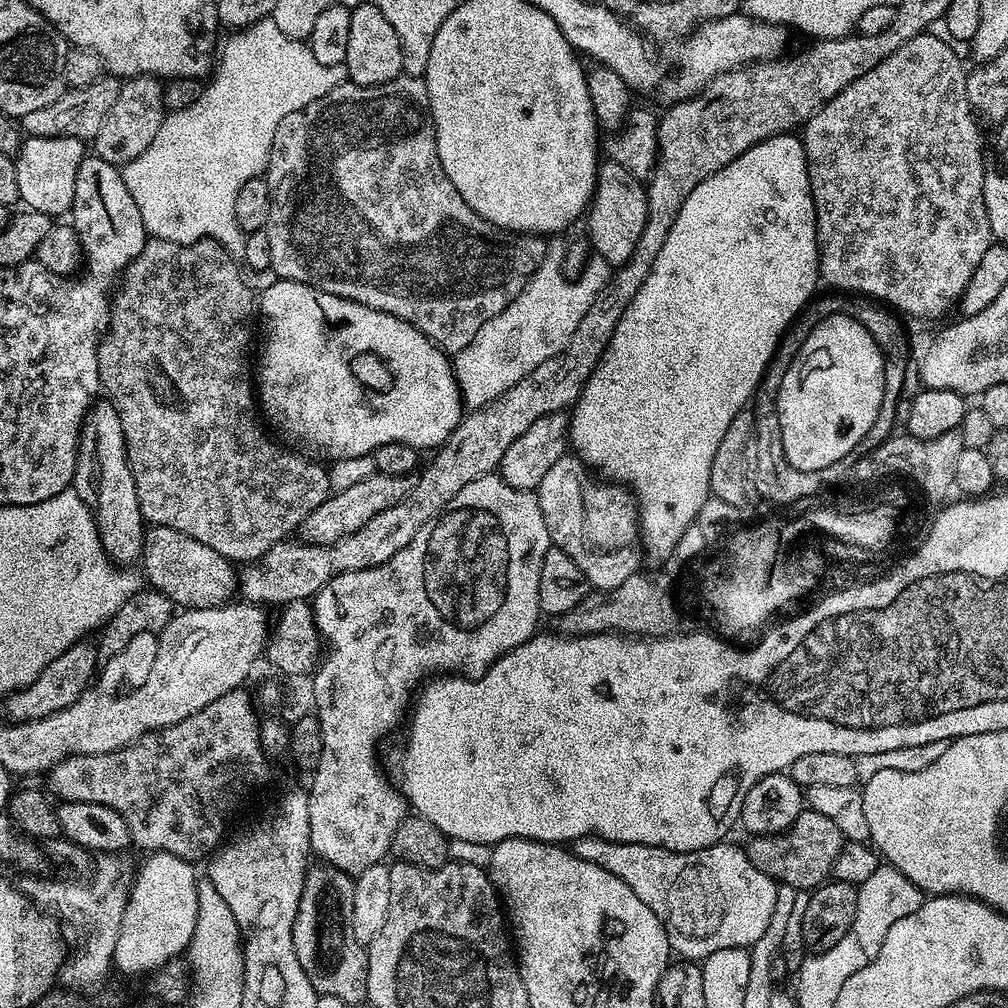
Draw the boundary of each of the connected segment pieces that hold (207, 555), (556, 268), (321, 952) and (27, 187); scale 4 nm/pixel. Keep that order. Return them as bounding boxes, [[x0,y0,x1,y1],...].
[[142,526,238,609],[454,238,613,409],[294,862,368,1006],[16,136,86,218]]

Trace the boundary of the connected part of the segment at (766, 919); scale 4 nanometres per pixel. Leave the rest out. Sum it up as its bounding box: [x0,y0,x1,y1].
[575,836,777,962]

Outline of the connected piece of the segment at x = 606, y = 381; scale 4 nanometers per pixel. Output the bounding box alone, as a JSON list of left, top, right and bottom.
[570,135,820,557]

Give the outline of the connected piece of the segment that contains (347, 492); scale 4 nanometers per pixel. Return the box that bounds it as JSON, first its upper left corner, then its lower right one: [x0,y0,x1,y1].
[298,475,410,544]

